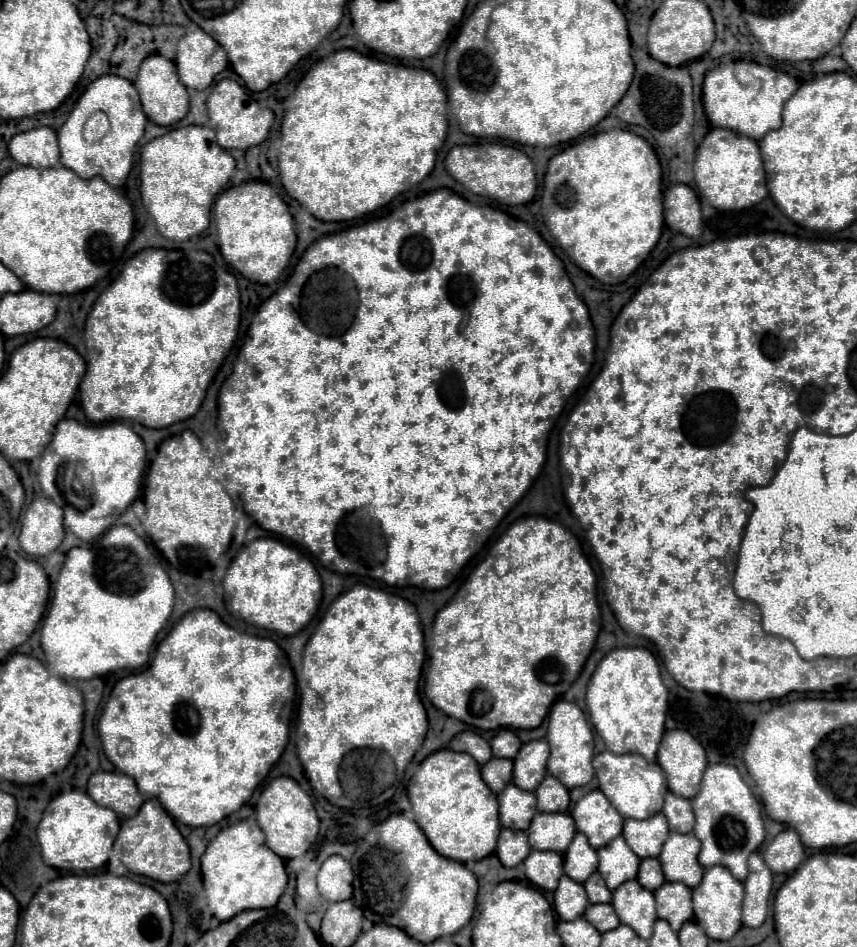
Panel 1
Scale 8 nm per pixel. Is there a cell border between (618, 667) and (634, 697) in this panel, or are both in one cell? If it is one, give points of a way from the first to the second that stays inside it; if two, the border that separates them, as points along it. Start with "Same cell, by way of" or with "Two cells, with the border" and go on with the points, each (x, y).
Same cell, by way of (627, 677)

